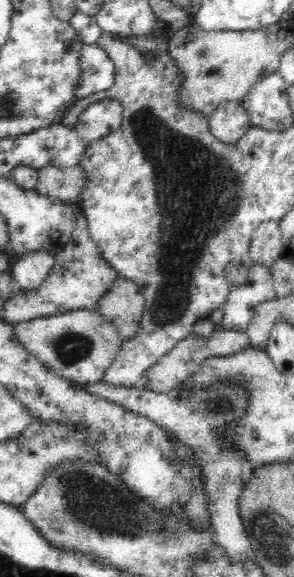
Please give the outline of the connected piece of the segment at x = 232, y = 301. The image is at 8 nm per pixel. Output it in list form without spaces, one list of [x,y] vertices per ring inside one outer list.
[[[254,263],[248,266],[244,283],[230,286],[226,302],[208,318],[224,329],[246,331],[250,319],[257,314],[257,306],[274,298],[272,271]]]

